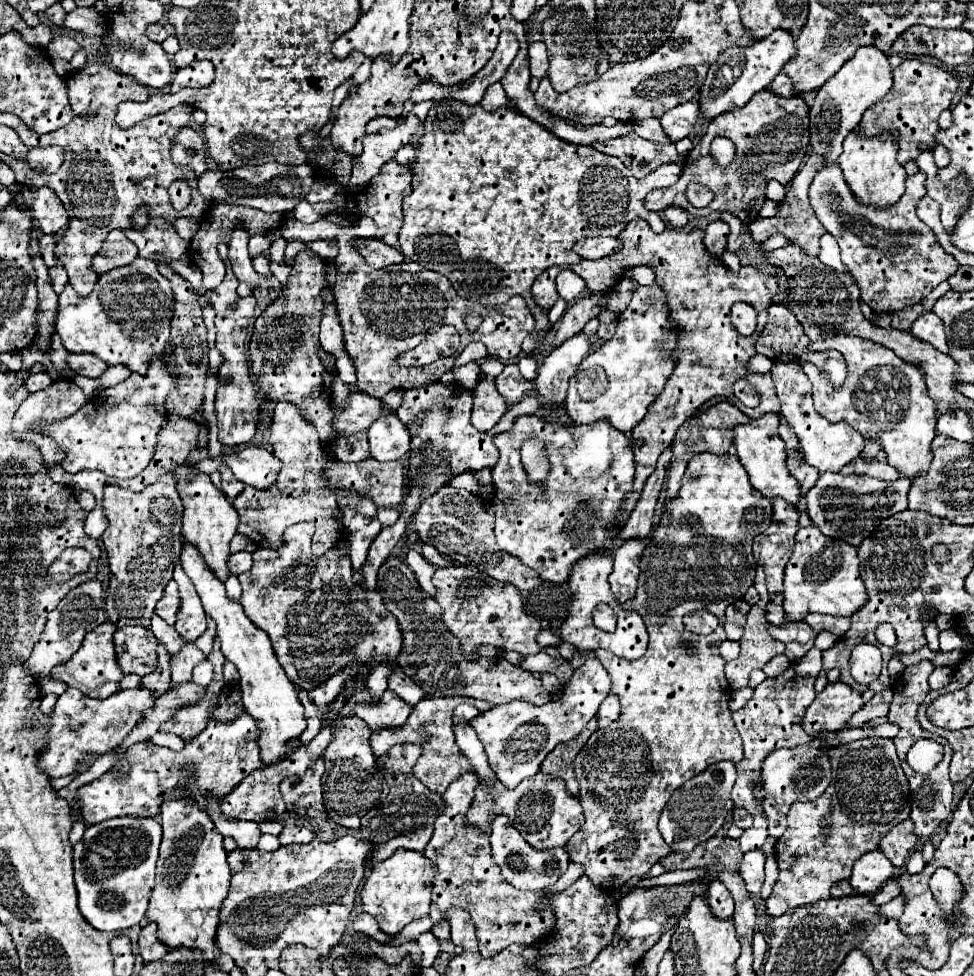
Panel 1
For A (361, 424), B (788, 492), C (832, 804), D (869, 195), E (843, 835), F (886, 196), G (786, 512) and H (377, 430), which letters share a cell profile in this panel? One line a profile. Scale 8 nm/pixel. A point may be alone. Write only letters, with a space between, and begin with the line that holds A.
A
B
C E
D F
G
H

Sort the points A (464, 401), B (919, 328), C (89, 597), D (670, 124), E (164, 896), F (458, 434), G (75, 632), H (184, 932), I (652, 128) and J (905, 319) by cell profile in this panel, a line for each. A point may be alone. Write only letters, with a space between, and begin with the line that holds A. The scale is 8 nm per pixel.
A F
B
C G
D
E H
I
J

